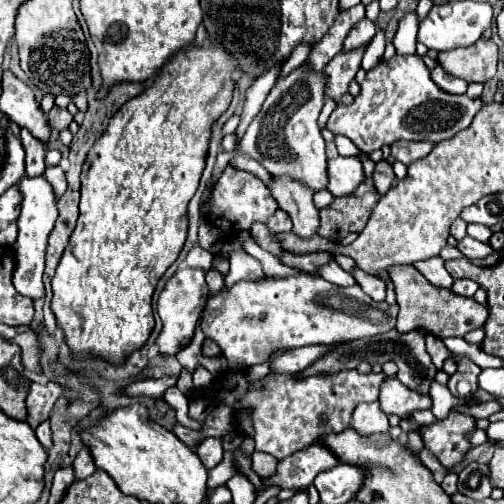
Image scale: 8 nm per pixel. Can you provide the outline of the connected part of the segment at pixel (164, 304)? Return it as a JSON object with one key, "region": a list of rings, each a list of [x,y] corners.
{"region":[[[182,268],[172,278],[168,278],[160,298],[158,298],[158,314],[162,318],[162,332],[158,336],[158,348],[160,354],[176,354],[180,350],[180,344],[184,340],[190,340],[194,336],[198,318],[204,310],[204,304],[208,300],[208,286],[204,280],[204,272],[198,268]]]}

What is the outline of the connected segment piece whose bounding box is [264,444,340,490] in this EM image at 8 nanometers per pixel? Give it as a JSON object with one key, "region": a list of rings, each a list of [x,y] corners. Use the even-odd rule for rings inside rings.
{"region":[[[312,444],[304,452],[296,452],[296,456],[288,456],[288,460],[278,462],[278,470],[270,480],[264,480],[264,486],[278,484],[280,488],[306,490],[314,478],[340,464],[338,456],[324,444]]]}

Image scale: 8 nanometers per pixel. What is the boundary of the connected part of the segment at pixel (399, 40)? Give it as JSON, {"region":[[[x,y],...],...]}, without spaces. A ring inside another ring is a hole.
{"region":[[[406,14],[400,20],[398,32],[394,36],[396,54],[416,54],[416,32],[418,32],[418,20],[416,14]]]}

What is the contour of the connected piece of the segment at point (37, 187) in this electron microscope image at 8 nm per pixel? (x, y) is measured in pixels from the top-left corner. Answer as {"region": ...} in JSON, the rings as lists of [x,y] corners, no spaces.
{"region":[[[22,178],[18,182],[18,190],[22,194],[22,212],[18,218],[18,240],[14,242],[14,256],[16,256],[16,272],[14,272],[14,286],[22,296],[28,296],[32,300],[38,300],[44,296],[44,284],[42,284],[42,272],[44,272],[44,252],[46,252],[46,240],[54,226],[54,220],[58,216],[56,210],[56,198],[52,192],[52,186],[40,178]]]}

